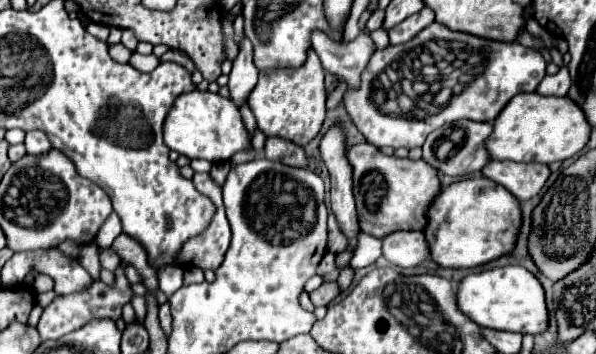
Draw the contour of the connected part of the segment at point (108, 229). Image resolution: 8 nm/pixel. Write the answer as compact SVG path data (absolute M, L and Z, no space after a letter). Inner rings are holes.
M112 213L112 217L106 219L106 225L102 225L102 229L98 231L96 243L98 243L100 247L110 247L112 241L114 241L120 233L122 233L122 225L120 225L120 221L118 221L118 215Z

